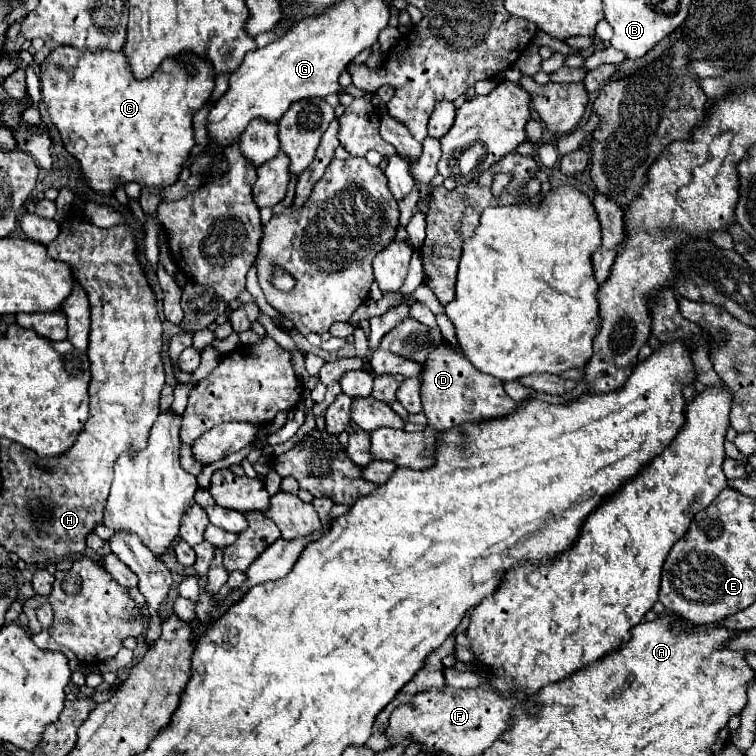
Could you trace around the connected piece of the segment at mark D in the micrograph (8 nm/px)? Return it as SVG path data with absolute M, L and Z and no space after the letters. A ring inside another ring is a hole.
M444 341L444 347L438 347L438 351L432 351L432 355L426 359L426 363L422 365L420 383L422 383L424 415L428 417L428 423L434 427L438 435L446 429L460 427L468 421L486 421L504 417L516 409L516 403L506 395L502 381L498 381L492 375L480 373L448 341Z

